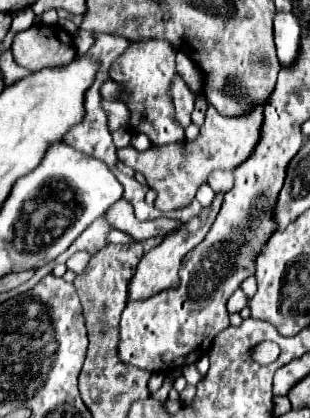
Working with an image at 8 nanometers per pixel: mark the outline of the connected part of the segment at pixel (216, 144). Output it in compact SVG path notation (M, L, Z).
M208 107L206 121L194 141L172 143L148 151L136 151L134 147L124 147L118 149L118 159L124 165L132 167L134 171L140 171L146 177L148 187L158 191L156 207L160 211L174 211L192 203L196 189L202 183L206 183L208 175L214 169L232 171L242 161L246 161L254 151L254 145L258 143L260 129L262 129L262 107L252 109L250 113L246 113L246 117L222 117L218 111L214 111L214 107Z

